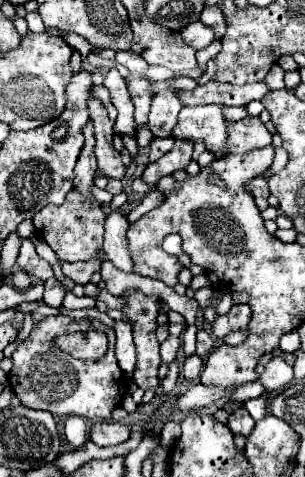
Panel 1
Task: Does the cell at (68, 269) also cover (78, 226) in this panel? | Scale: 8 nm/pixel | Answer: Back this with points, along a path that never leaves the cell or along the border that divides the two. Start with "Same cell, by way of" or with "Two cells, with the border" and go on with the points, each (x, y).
Two cells, with the border (61, 261), (67, 261), (68, 263), (89, 261), (92, 257), (97, 256), (97, 252), (99, 252), (99, 250), (102, 249)

